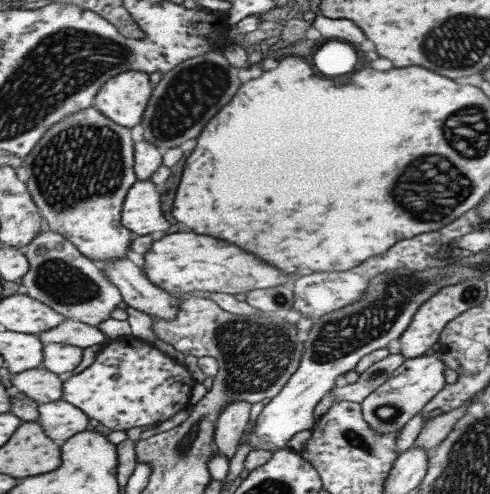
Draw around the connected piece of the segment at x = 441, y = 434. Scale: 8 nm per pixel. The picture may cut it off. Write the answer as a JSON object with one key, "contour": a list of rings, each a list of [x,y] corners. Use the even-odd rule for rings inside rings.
{"contour":[[[471,399],[465,401],[460,407],[457,407],[447,413],[443,413],[432,419],[427,419],[415,438],[413,445],[423,447],[423,449],[434,449],[451,432],[453,424],[463,416],[467,404],[471,404]]]}

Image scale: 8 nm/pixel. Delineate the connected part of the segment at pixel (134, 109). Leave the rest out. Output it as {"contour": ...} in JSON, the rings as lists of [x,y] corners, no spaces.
{"contour":[[[132,71],[111,78],[96,96],[94,107],[126,128],[142,125],[154,89],[145,72]]]}

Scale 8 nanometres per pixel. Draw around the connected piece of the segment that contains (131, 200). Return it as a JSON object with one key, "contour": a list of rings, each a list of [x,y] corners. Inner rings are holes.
{"contour":[[[138,180],[128,193],[123,204],[123,224],[131,231],[141,235],[161,235],[163,230],[169,230],[171,222],[163,214],[161,206],[161,190],[157,183]]]}

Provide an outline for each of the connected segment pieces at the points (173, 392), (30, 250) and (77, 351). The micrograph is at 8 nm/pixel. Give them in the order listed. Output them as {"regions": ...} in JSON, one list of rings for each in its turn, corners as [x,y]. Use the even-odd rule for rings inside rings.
{"regions":[[[[135,335],[119,336],[103,346],[96,359],[83,371],[67,378],[63,384],[63,399],[83,409],[107,428],[113,430],[131,430],[131,428],[155,427],[161,422],[171,420],[179,412],[191,407],[191,396],[197,380],[191,370],[181,365],[165,352]]],[[[45,228],[23,250],[31,261],[31,270],[21,278],[27,294],[51,305],[51,308],[63,313],[67,318],[98,327],[101,322],[111,318],[111,312],[115,308],[124,306],[121,289],[107,277],[100,265],[85,256],[62,233]]],[[[47,344],[42,366],[57,374],[69,374],[83,362],[83,352],[83,348],[72,344]]]]}

